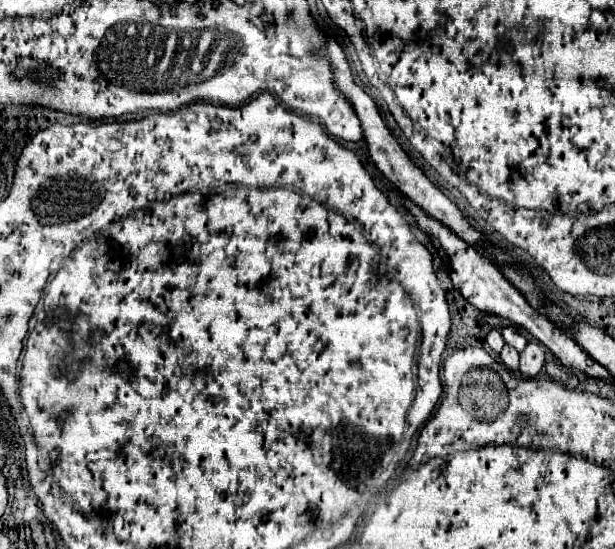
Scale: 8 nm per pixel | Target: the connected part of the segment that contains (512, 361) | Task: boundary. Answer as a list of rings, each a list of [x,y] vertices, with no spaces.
[[[505,344],[499,356],[501,356],[503,364],[505,364],[509,370],[517,372],[517,366],[519,366],[519,352],[517,352],[517,350],[513,350],[511,346],[507,346],[507,344]]]

